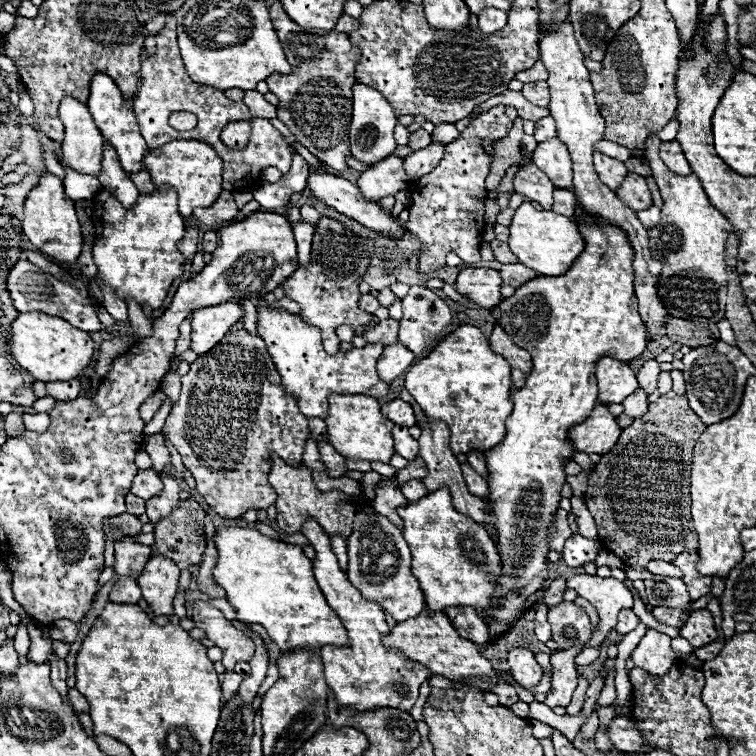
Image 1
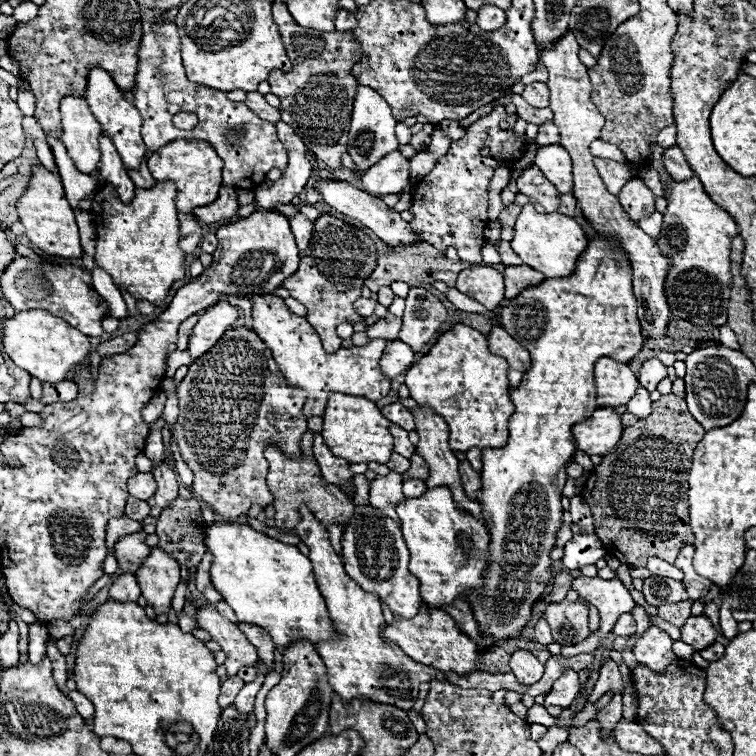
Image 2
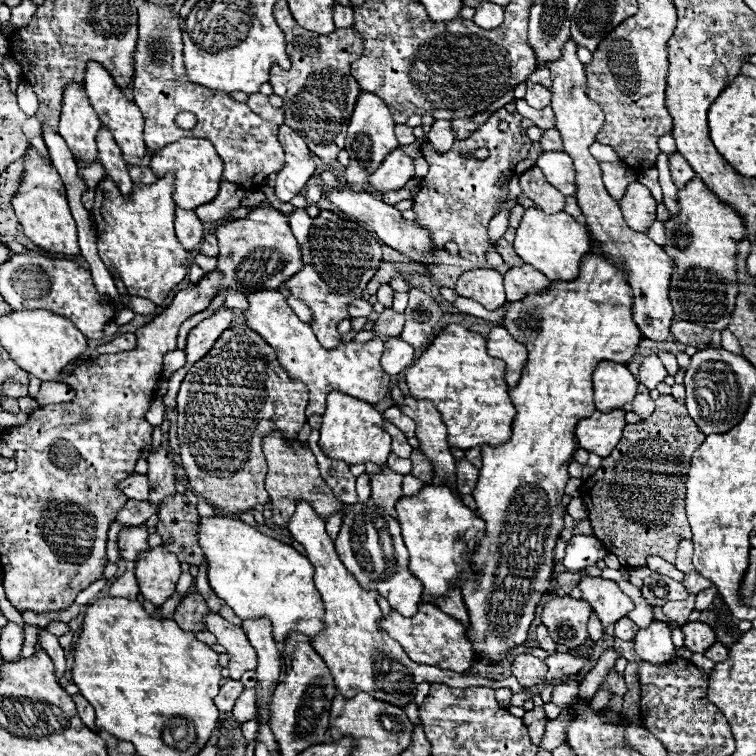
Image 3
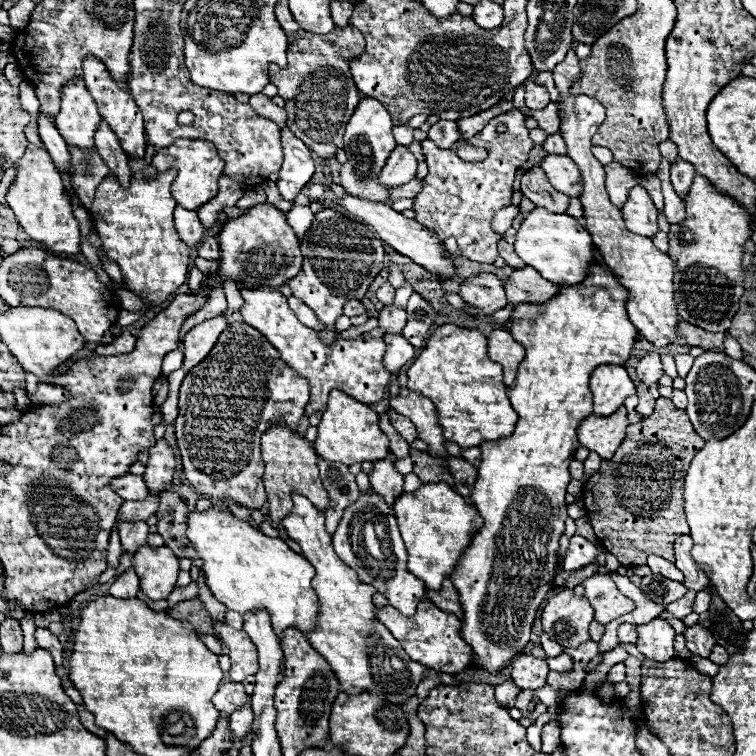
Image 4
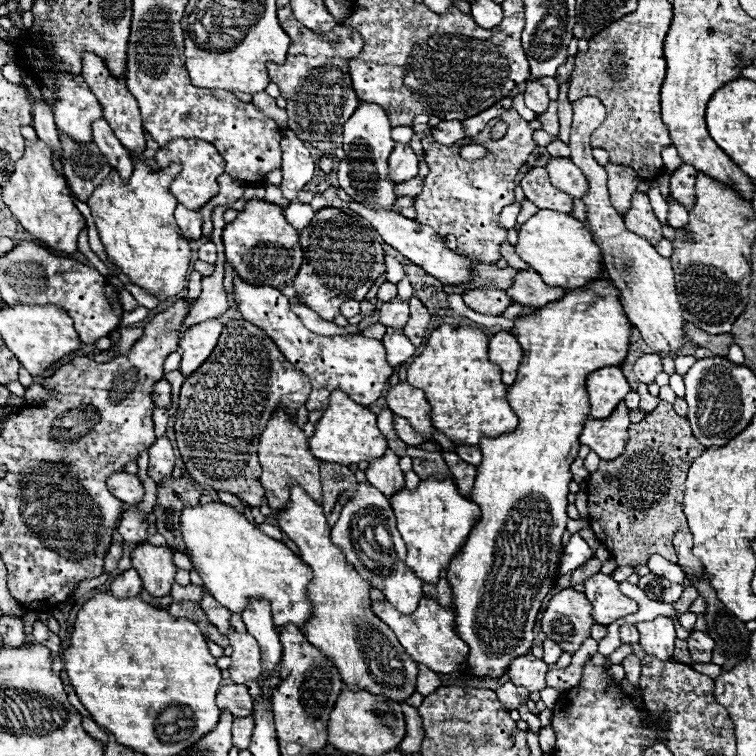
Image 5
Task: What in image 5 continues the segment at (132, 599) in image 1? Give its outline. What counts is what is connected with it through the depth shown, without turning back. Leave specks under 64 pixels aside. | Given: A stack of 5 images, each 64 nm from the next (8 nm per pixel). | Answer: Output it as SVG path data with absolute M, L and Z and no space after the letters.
M134 568L122 572L120 576L114 578L112 586L110 586L110 592L118 598L132 598L132 596L138 596L142 590L142 582L140 582L140 576L136 574Z

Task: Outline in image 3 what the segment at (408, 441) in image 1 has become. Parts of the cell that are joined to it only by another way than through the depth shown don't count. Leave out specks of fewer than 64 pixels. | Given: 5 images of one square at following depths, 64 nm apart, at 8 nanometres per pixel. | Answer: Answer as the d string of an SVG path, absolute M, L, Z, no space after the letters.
M390 422L384 424L384 430L392 436L392 452L398 454L400 458L410 458L410 454L412 454L414 448L408 444L406 436L400 430L396 430L396 426L392 426Z

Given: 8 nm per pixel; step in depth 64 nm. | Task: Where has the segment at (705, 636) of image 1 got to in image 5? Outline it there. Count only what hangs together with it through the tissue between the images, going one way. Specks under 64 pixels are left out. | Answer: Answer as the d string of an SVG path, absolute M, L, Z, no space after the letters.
M692 630L690 638L686 642L688 642L688 648L690 648L690 654L692 654L694 662L710 662L714 640L706 632Z

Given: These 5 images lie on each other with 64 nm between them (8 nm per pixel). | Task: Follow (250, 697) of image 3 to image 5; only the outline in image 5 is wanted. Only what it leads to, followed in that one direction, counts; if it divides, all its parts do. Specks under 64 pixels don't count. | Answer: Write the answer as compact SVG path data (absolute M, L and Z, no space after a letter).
M236 716L236 718L234 718L234 724L232 724L232 740L234 740L234 746L236 746L238 750L248 748L252 730L254 730L254 720L252 720L252 716Z

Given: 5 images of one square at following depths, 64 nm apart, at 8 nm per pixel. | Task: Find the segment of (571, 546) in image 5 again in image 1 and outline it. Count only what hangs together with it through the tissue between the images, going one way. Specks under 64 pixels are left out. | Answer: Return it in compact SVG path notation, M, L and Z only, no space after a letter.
M572 534L564 546L562 558L568 566L578 568L578 566L584 566L586 562L596 560L598 552L600 552L600 542L594 542L580 534Z

